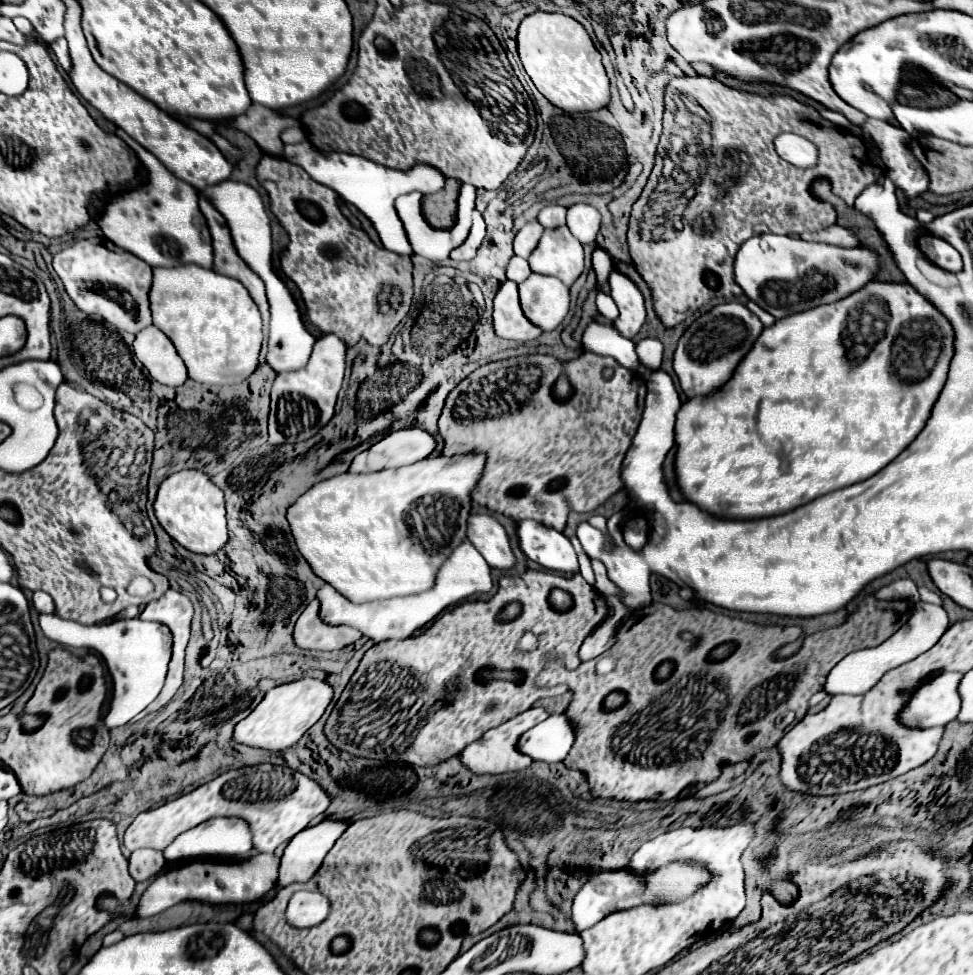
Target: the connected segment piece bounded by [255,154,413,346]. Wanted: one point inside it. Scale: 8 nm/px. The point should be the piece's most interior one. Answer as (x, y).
(340, 272)

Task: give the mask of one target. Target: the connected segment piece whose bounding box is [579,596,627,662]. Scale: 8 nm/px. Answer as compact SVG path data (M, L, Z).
M609 596L607 598L609 606L611 606L611 614L603 620L603 624L599 624L589 638L585 638L581 650L579 650L579 658L585 662L585 660L593 660L597 658L599 654L603 654L605 650L609 650L615 642L615 630L619 626L619 622L623 620L623 616L627 614L627 606L621 604L619 598L615 596Z

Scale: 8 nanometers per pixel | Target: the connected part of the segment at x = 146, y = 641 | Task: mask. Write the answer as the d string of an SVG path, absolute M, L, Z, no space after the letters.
M39 614L39 624L47 638L65 644L69 648L89 648L103 656L113 680L113 698L109 712L103 718L107 728L117 728L131 722L141 710L145 710L161 692L171 658L173 636L167 626L159 622L145 622L141 618L115 620L95 626L83 626L71 620L63 620L57 614Z

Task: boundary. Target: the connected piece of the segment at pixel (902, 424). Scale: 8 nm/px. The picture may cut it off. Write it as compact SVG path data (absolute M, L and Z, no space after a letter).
M871 280L861 290L849 294L849 298L841 298L841 302L817 306L813 310L805 310L801 314L791 314L789 318L777 320L773 326L761 332L751 352L737 366L733 378L729 380L729 386L723 386L709 396L691 398L681 406L675 424L675 444L677 444L675 472L685 498L715 516L721 514L723 518L765 518L785 514L823 494L871 478L891 460L895 460L927 424L931 408L937 402L939 392L943 390L947 380L949 362L955 352L953 342L955 332L949 320L909 282Z

